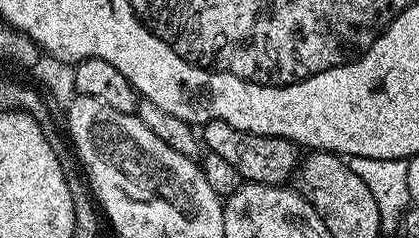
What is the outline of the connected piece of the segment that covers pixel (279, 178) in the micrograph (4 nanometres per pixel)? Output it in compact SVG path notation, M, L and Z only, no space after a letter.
M208 121L201 128L200 139L209 154L228 161L228 165L232 165L232 169L236 169L236 173L240 173L243 181L248 183L263 183L273 187L289 184L300 162L299 144L293 143L291 139L248 133L228 125L228 121Z

